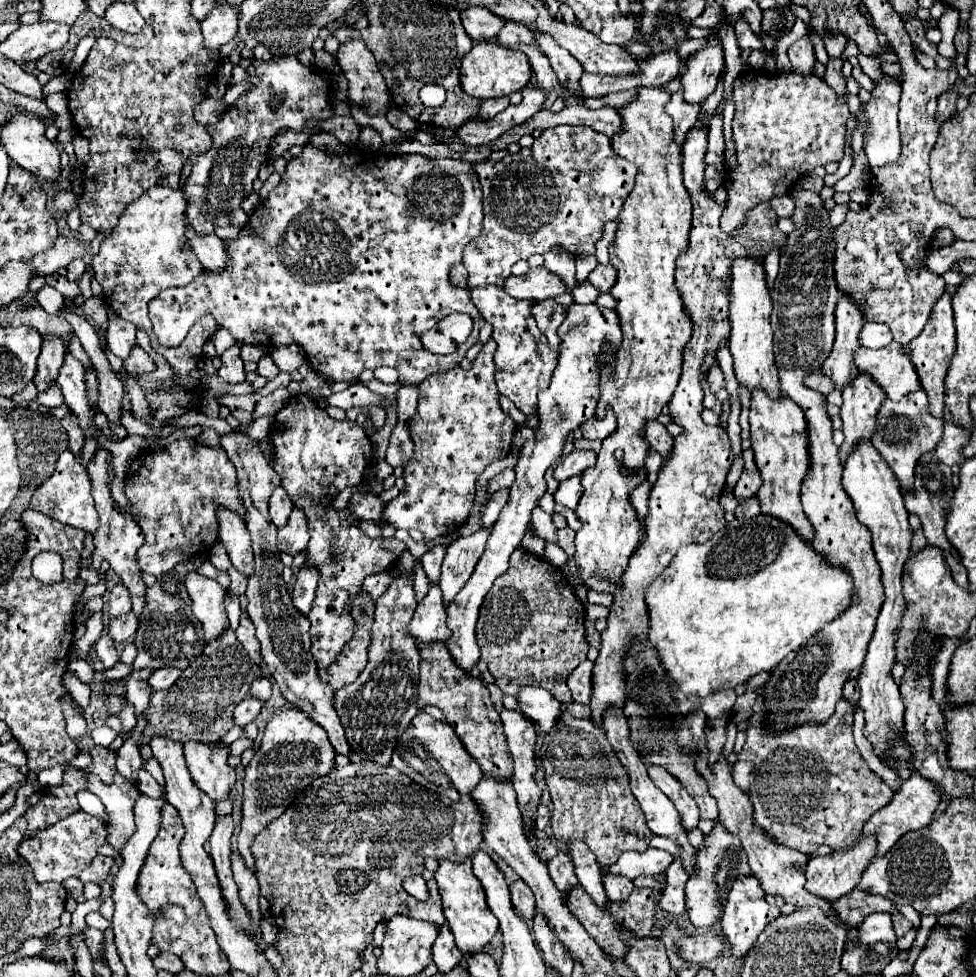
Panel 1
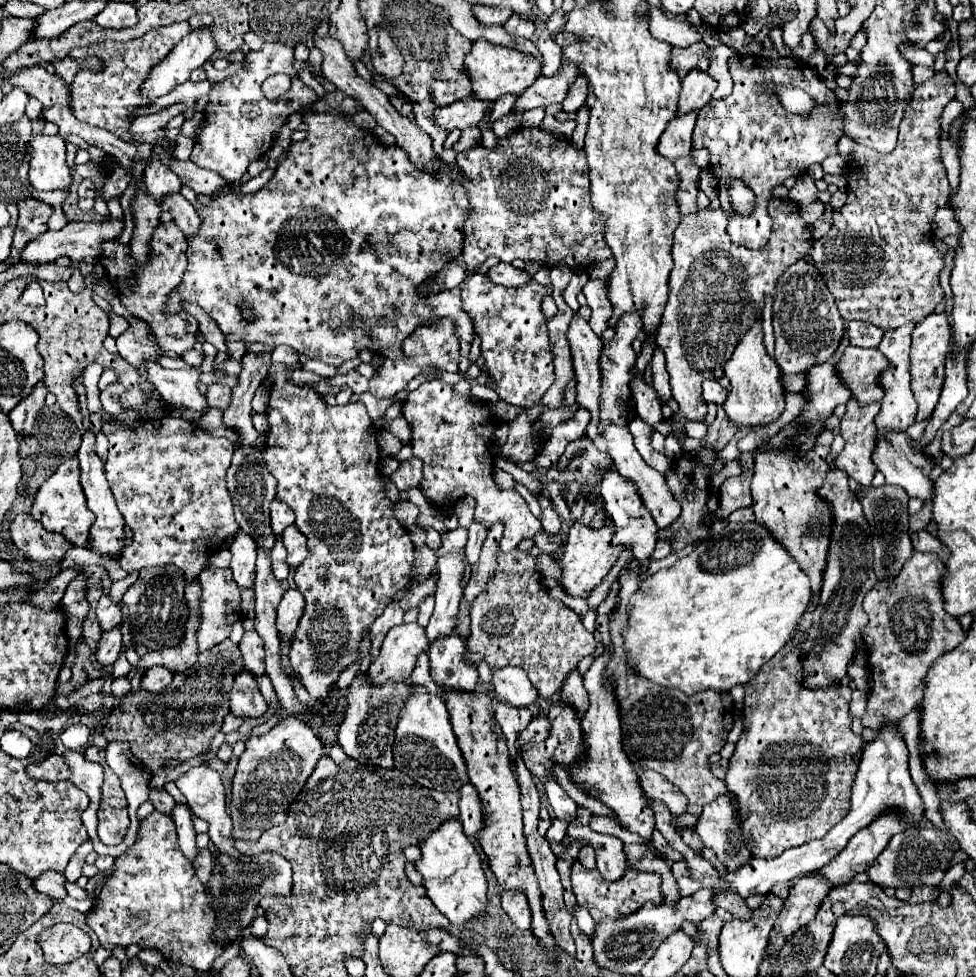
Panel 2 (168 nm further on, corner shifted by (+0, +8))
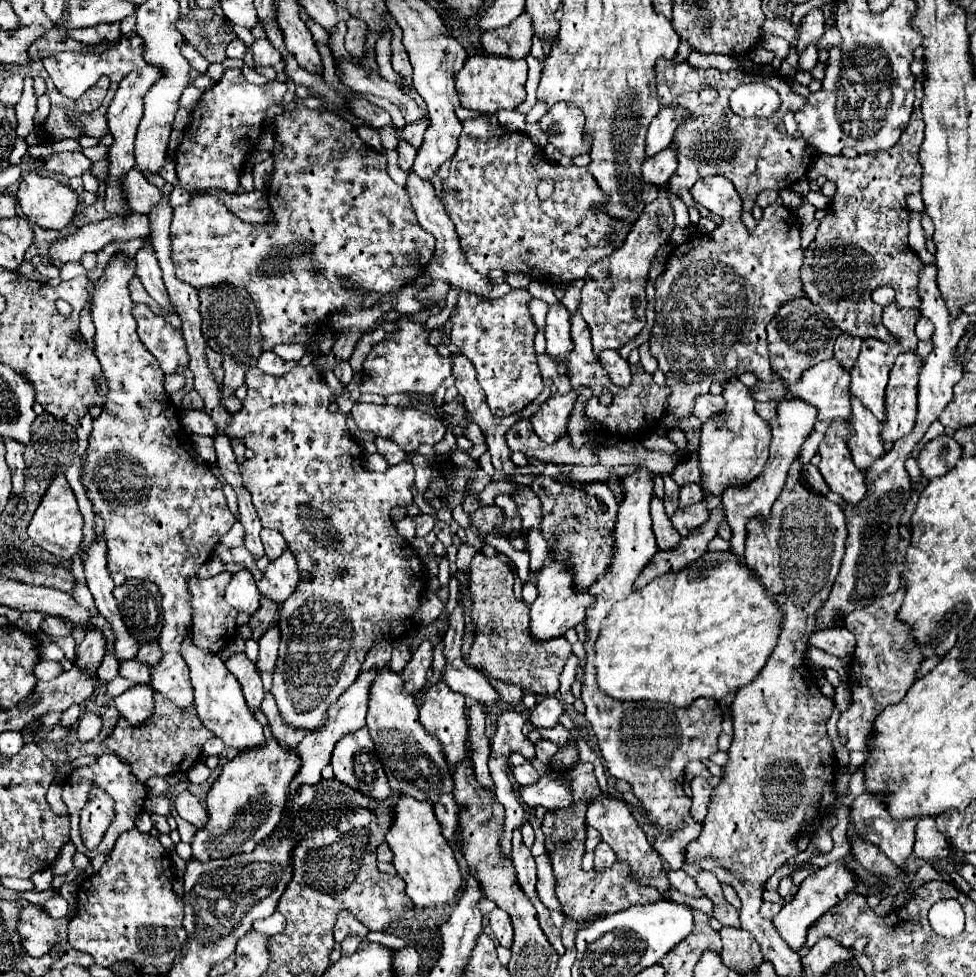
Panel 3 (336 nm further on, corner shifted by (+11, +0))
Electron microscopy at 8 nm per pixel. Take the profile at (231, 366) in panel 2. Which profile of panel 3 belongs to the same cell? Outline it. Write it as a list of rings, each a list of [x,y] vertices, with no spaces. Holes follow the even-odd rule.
[[[165,374],[165,378],[163,378],[163,386],[169,396],[173,396],[177,390],[181,390],[183,384],[185,384],[185,378],[181,374]]]

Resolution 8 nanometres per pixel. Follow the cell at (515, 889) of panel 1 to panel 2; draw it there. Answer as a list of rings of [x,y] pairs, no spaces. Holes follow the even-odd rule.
[[[506,890],[506,892],[502,892],[502,906],[504,906],[506,914],[512,918],[512,922],[520,930],[530,928],[532,914],[530,914],[528,898],[526,898],[524,892],[520,892],[520,890]]]

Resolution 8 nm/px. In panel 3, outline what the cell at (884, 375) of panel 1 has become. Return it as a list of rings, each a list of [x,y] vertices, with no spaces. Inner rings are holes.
[[[831,358],[825,362],[819,362],[817,366],[805,370],[805,374],[801,374],[801,380],[795,384],[787,384],[785,382],[785,398],[795,398],[795,400],[803,400],[811,406],[817,408],[817,422],[831,422],[831,420],[847,420],[851,414],[851,404],[849,404],[849,372],[845,368],[841,368],[841,364]]]

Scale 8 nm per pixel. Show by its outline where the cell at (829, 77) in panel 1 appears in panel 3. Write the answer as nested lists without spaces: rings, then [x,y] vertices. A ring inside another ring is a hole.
[[[767,20],[763,24],[763,32],[773,36],[783,36],[787,42],[795,38],[795,26],[791,24],[791,20]]]

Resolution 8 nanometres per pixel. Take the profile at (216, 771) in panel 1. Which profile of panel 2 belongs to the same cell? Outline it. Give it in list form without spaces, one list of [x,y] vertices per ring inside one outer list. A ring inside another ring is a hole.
[[[198,764],[198,766],[192,766],[184,776],[180,776],[176,780],[176,786],[178,790],[186,796],[186,802],[190,806],[190,810],[198,816],[198,818],[204,818],[208,824],[210,824],[210,838],[214,842],[214,846],[222,852],[222,854],[228,854],[232,860],[238,860],[242,858],[244,854],[236,850],[234,846],[234,838],[232,838],[232,820],[230,816],[226,814],[226,796],[224,796],[224,784],[222,784],[222,778],[220,774],[210,768],[208,764]]]

